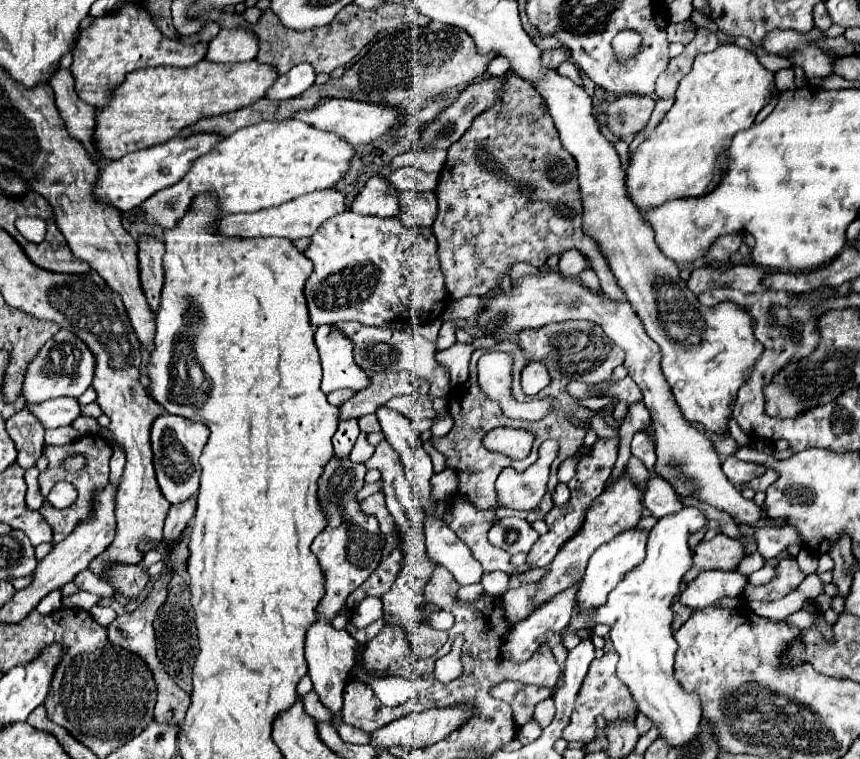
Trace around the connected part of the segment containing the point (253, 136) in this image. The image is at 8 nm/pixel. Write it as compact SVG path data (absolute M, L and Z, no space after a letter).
M294 119L284 123L256 123L224 137L210 153L192 163L180 183L150 195L138 211L146 217L148 225L172 229L192 207L194 199L204 193L218 197L218 209L222 213L254 213L276 207L288 199L332 187L348 169L352 151L354 147L348 147L336 135L316 131Z

